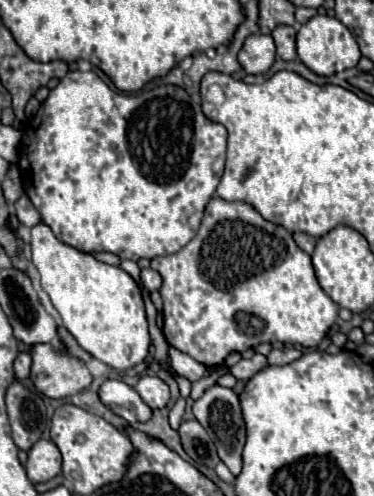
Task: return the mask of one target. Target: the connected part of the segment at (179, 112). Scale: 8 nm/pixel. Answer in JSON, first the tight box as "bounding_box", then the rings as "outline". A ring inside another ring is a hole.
{"bounding_box":[18,70,226,260],"outline":[[[74,70],[74,72],[68,72],[54,90],[50,90],[50,94],[42,102],[38,114],[28,120],[28,124],[22,132],[22,154],[18,160],[18,170],[20,170],[26,194],[30,196],[30,200],[38,208],[38,212],[42,214],[44,224],[48,224],[52,228],[52,232],[58,240],[62,240],[64,244],[74,246],[78,250],[84,250],[84,252],[112,252],[120,258],[140,260],[140,258],[154,258],[154,256],[162,256],[162,254],[174,254],[182,246],[186,246],[186,242],[190,242],[190,238],[194,238],[194,234],[198,232],[202,214],[204,214],[204,206],[212,198],[212,194],[222,178],[224,160],[226,160],[226,128],[222,124],[210,122],[204,116],[200,104],[194,104],[184,88],[156,86],[152,90],[142,90],[138,94],[118,94],[118,92],[112,92],[104,84],[104,80],[100,76],[96,76],[92,70],[90,72]]]}

